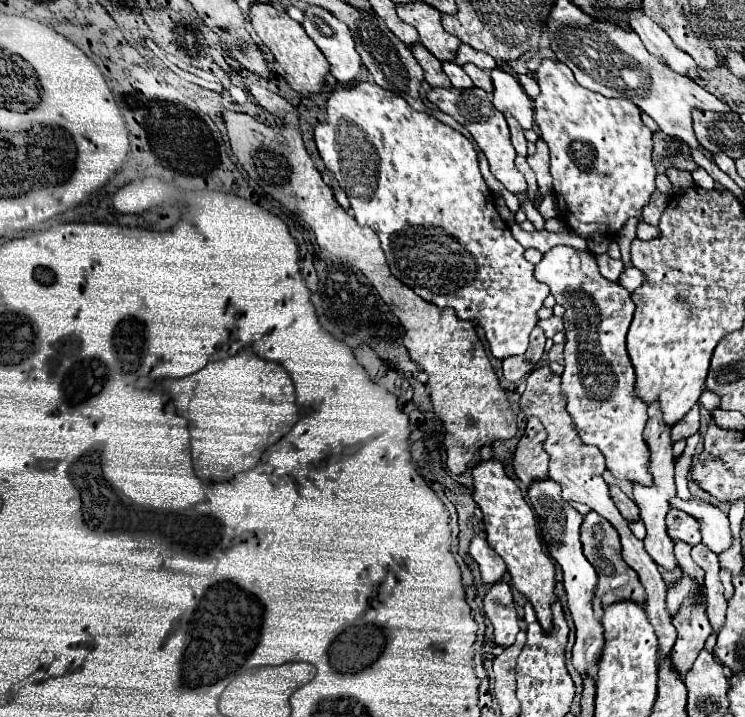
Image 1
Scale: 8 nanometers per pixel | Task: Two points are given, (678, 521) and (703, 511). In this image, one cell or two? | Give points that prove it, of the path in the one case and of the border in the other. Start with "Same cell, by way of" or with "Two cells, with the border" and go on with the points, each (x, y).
Two cells, with the border (671, 508), (683, 510), (684, 512), (686, 512), (686, 514), (692, 515), (692, 518), (695, 518), (699, 522), (701, 543)

